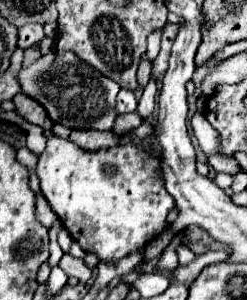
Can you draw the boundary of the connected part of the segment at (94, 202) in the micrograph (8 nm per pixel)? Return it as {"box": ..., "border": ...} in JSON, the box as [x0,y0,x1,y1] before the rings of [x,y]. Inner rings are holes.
{"box":[37,138,175,262],"border":[[[49,138],[37,162],[37,176],[45,200],[71,238],[101,262],[115,262],[143,250],[171,226],[167,214],[175,202],[161,180],[161,158],[155,152],[149,154],[141,144],[131,142],[91,152],[69,140]],[[107,166],[113,168],[113,174],[105,170]]]}

